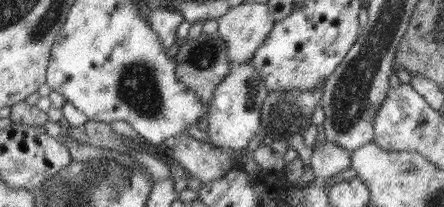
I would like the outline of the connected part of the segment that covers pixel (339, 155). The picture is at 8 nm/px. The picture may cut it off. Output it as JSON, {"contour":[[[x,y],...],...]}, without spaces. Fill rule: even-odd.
{"contour":[[[326,140],[322,145],[313,149],[309,165],[316,178],[329,180],[350,167],[350,157],[349,149]]]}

